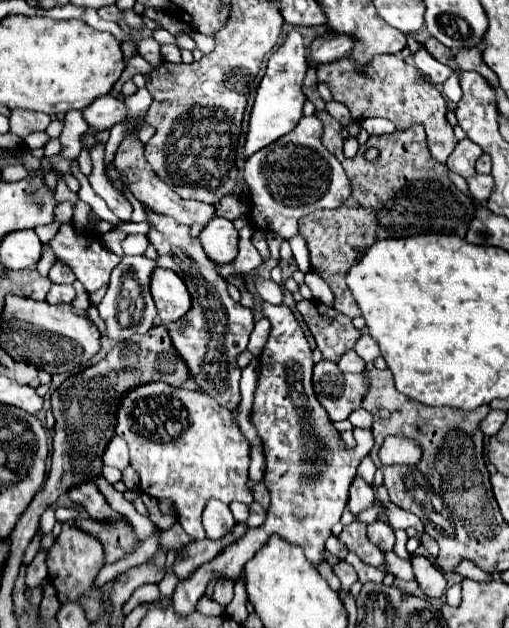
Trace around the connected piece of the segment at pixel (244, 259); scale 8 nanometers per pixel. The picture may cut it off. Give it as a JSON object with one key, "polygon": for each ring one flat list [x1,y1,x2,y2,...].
{"polygon":[[250,221,239,232,238,255,232,264,218,265,218,274,226,280,232,273,249,273,261,265,264,260,251,242,254,228]]}

